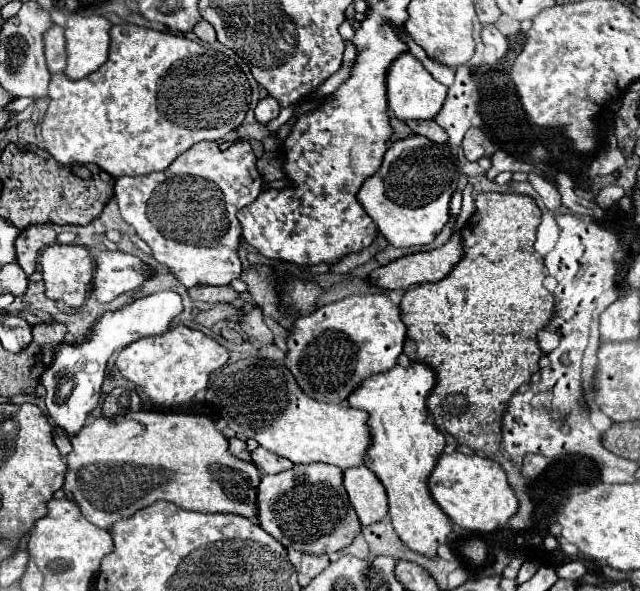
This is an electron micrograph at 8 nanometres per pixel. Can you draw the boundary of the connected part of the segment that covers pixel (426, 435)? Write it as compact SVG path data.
M412 362L410 366L394 366L390 372L376 374L368 378L354 394L350 394L348 404L360 410L370 412L370 432L372 432L372 446L366 454L366 466L380 478L388 492L388 502L390 502L390 518L392 526L402 540L404 546L408 546L412 552L424 554L434 558L436 550L440 544L448 542L448 536L454 530L452 520L442 512L442 508L432 500L432 494L428 490L428 478L446 446L444 434L436 426L428 426L424 420L428 418L428 408L426 408L426 396L434 388L434 372L426 364Z

